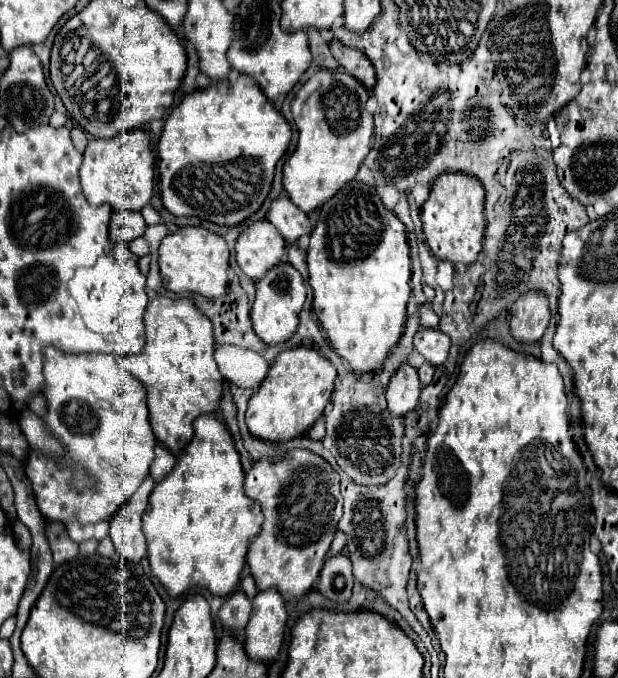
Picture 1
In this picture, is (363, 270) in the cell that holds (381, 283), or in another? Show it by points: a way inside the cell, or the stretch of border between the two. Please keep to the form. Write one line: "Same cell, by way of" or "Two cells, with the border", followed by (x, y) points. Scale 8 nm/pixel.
Same cell, by way of (376, 271)

